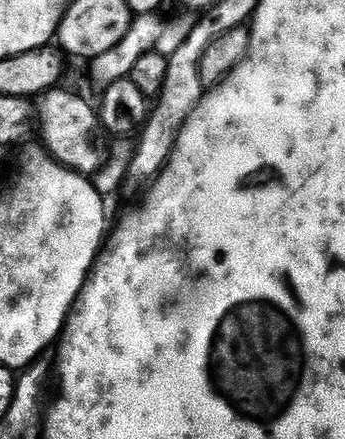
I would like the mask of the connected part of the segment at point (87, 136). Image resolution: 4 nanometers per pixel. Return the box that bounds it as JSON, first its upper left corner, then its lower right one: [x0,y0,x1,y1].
[36,89,104,176]

